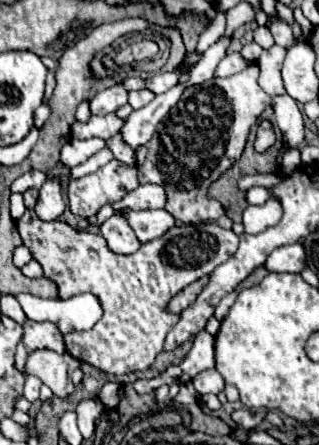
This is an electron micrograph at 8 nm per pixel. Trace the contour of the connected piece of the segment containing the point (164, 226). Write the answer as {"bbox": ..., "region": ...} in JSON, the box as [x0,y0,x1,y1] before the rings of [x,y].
{"bbox":[115,208,175,242],"region":[[[127,208],[127,210],[119,210],[115,214],[123,216],[129,222],[129,226],[133,228],[139,242],[149,242],[153,238],[159,238],[161,234],[165,234],[175,224],[175,218],[167,210],[133,212]]]}

